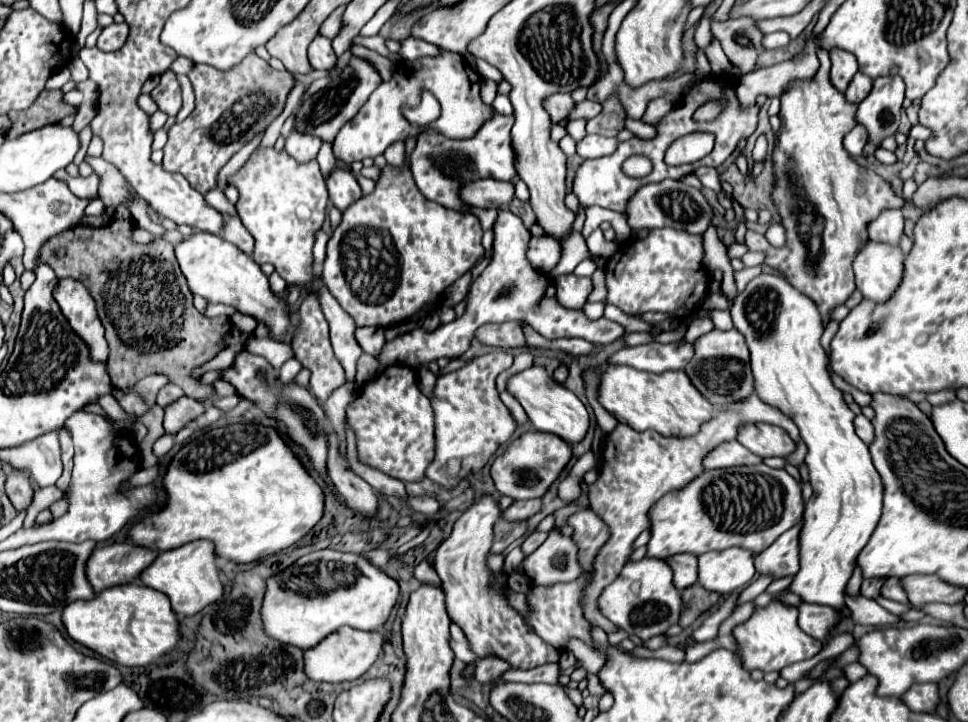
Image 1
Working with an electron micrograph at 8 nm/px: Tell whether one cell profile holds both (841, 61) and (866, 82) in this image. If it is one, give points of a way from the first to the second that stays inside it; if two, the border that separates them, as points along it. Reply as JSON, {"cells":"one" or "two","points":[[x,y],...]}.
{"cells":"two","points":[[844,94],[846,92],[846,89],[848,89],[850,81],[852,81],[852,79],[854,78],[854,75],[856,75],[856,73],[859,72]]}

